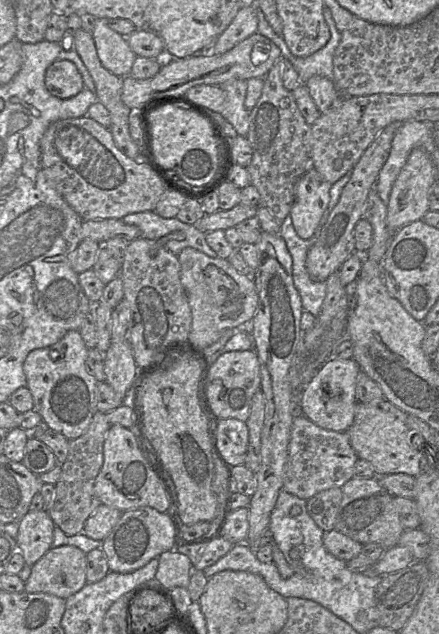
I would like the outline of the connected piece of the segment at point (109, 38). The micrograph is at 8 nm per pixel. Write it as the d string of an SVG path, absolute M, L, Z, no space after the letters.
M96 19L92 33L96 51L102 65L109 72L118 77L127 77L137 56L127 38L110 28L109 21Z

